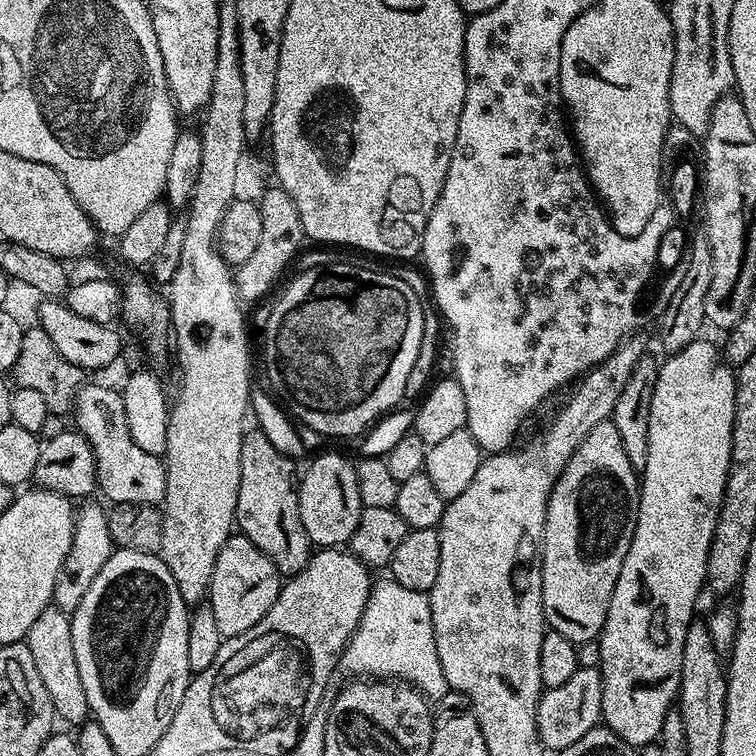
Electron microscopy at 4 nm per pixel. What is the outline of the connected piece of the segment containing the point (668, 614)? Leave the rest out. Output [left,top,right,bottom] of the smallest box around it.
[599,338,736,750]

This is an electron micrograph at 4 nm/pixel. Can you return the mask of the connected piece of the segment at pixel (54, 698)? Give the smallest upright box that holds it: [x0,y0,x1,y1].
[26,606,89,726]

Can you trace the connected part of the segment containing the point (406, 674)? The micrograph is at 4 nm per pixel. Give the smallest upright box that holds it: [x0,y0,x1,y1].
[338,578,450,702]

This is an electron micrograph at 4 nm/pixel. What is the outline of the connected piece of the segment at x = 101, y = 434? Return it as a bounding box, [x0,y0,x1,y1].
[74,383,166,505]

